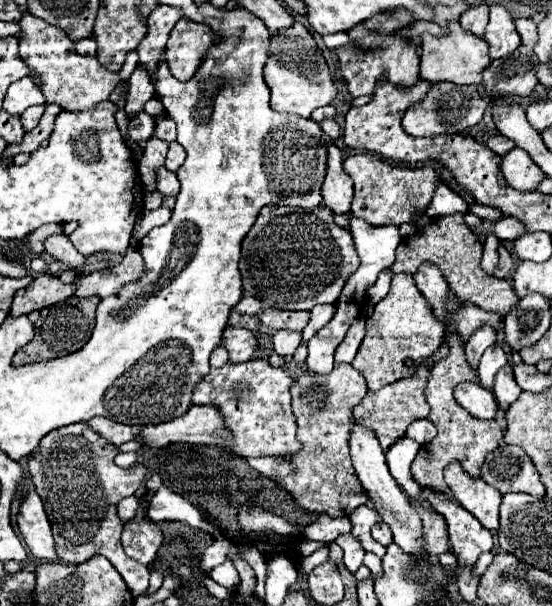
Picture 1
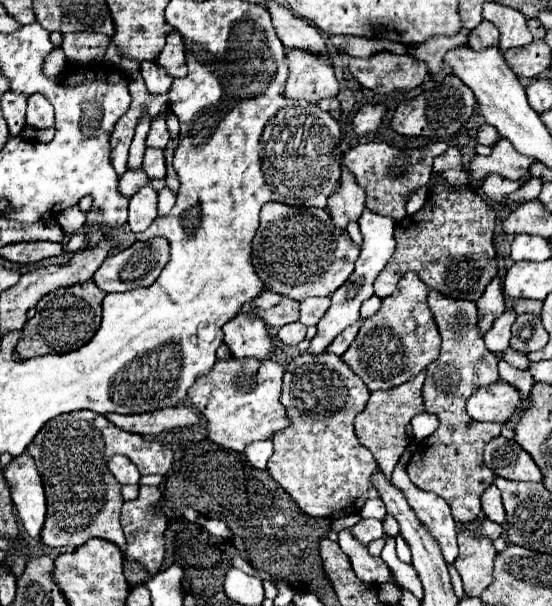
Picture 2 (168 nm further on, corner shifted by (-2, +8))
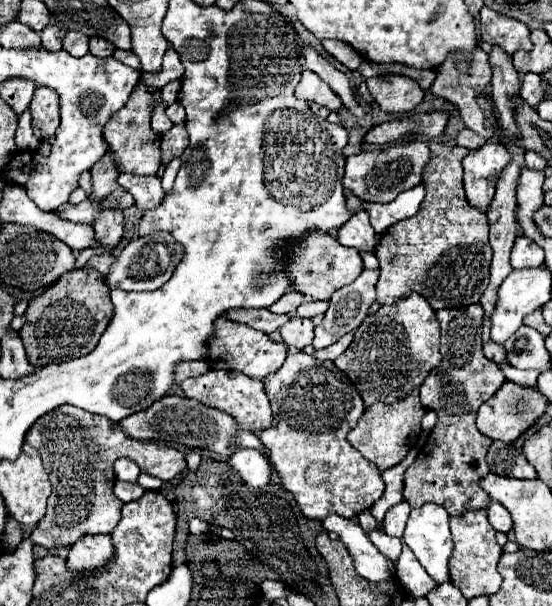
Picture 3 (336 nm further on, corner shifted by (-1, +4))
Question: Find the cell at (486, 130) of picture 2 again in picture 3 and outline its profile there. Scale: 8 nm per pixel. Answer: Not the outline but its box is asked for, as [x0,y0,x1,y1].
[457,128,487,150]

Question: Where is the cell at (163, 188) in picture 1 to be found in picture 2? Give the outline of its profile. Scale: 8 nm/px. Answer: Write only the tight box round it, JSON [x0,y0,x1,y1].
[144,148,166,178]

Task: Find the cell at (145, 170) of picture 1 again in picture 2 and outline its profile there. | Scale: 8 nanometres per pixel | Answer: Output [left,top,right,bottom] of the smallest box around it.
[146,118,170,148]

